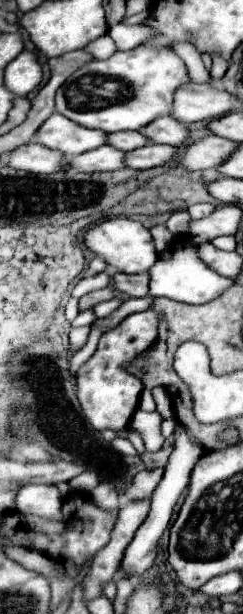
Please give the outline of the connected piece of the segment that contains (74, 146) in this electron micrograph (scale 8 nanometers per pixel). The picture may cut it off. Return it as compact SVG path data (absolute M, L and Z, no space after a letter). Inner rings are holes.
M55 112L37 130L35 140L67 156L77 156L77 154L83 154L87 150L107 144L107 132L79 126L71 122L69 118L63 118L63 114Z

